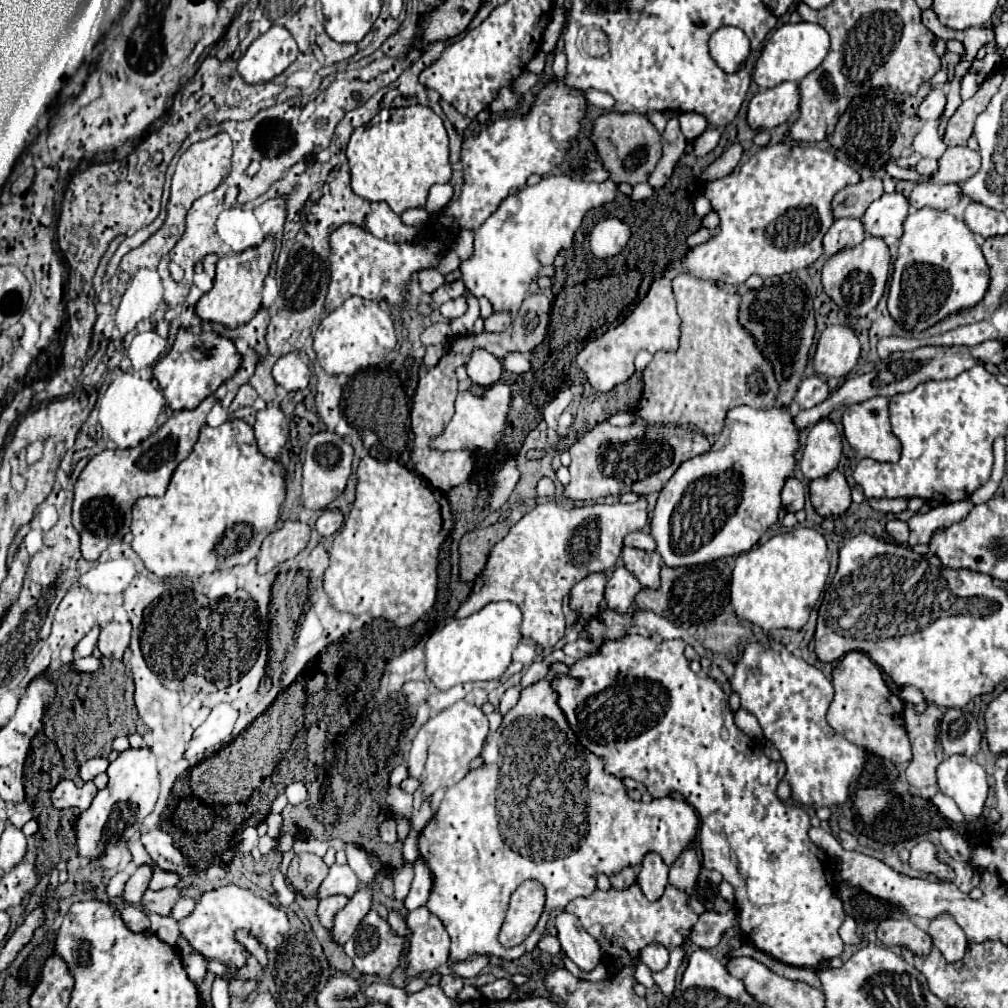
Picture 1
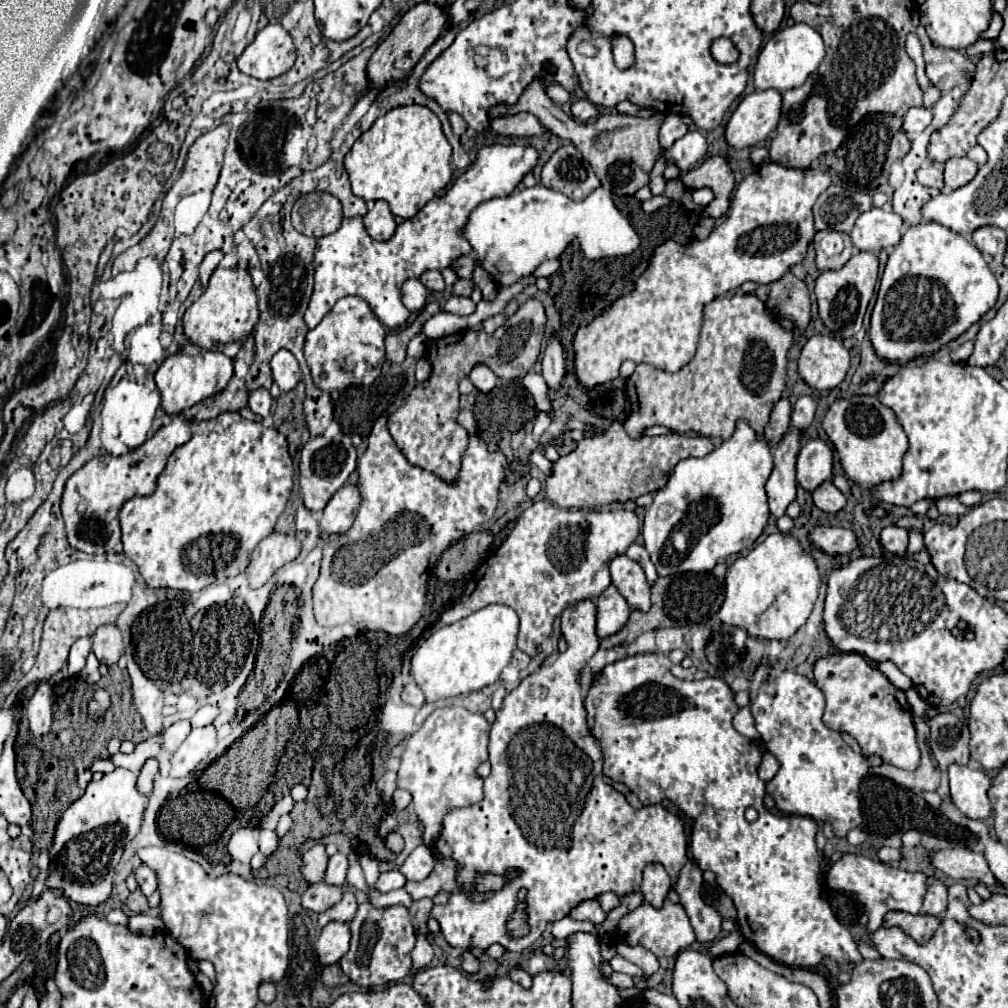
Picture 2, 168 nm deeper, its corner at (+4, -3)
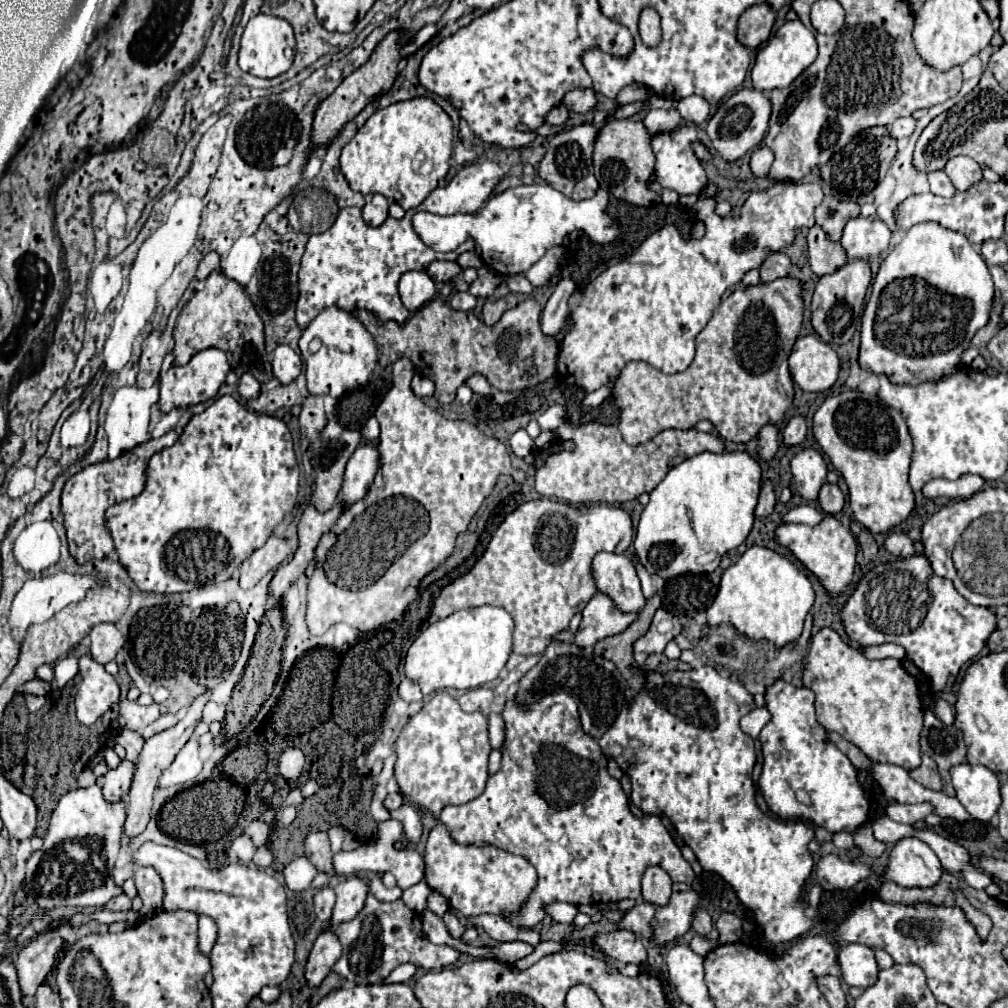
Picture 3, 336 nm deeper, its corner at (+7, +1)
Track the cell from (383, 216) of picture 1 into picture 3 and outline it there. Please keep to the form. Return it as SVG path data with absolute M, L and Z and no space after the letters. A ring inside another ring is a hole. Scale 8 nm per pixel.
M372 194L362 208L362 218L368 226L380 226L388 218L388 200L382 194Z

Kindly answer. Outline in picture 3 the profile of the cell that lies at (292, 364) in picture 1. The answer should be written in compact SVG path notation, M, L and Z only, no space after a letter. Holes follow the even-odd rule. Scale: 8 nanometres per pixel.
M286 344L278 346L274 350L274 360L272 360L272 372L282 384L290 384L298 378L302 370L302 360L300 356Z

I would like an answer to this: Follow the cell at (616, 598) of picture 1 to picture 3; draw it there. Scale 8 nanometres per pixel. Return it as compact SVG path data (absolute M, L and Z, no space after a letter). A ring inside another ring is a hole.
M598 592L582 610L582 622L574 634L574 644L578 648L594 646L606 636L624 632L624 628L628 628L636 618L638 614L622 614L608 596Z

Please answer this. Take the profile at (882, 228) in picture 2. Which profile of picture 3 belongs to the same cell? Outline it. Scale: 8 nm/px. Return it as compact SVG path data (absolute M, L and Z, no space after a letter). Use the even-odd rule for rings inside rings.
M858 216L844 226L840 244L848 260L854 260L854 258L870 260L880 256L884 250L888 250L890 236L892 232L882 220Z

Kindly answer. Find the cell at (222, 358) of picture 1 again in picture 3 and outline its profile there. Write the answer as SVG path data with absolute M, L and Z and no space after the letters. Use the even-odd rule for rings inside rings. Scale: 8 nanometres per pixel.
M208 348L194 354L192 360L184 366L172 366L164 376L160 376L160 400L158 400L160 410L170 412L174 408L188 408L208 398L214 398L218 388L224 384L228 370L230 366L228 366L226 352L218 348Z

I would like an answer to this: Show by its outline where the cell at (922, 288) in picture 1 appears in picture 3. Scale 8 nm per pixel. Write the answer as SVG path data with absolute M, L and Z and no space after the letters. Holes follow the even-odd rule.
M924 222L912 226L904 240L884 258L872 296L862 314L860 328L860 368L874 374L886 374L894 384L938 382L962 368L960 354L970 346L974 334L990 320L994 284L980 252L960 232Z

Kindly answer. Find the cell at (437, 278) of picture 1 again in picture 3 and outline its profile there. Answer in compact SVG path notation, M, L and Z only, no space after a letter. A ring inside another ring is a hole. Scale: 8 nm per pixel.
M432 262L426 270L426 274L434 280L434 282L450 282L454 280L458 274L462 272L462 268L458 266L458 262Z

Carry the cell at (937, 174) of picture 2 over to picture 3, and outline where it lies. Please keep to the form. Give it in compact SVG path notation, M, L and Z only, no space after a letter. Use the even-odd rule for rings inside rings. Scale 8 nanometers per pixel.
M944 170L930 172L930 174L928 174L928 182L930 182L930 192L932 192L932 194L944 196L944 198L952 198L952 196L956 194L954 184L950 182L950 178L946 176Z

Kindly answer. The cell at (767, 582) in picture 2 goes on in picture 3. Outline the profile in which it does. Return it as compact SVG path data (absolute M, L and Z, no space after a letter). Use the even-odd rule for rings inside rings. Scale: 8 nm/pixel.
M752 546L734 566L724 570L720 590L708 608L708 624L718 626L728 622L750 640L770 640L782 648L800 638L804 618L812 604L814 590L804 572L774 550Z

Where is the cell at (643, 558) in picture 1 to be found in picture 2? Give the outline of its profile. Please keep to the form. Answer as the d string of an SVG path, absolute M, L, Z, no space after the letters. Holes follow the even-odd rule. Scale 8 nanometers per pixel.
M625 554L617 556L611 562L611 580L619 588L619 592L625 596L631 608L647 610L651 606L649 582L645 578L643 568L635 560L627 558Z

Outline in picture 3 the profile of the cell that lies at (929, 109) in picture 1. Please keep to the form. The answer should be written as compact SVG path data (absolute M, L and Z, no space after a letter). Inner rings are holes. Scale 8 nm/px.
M906 116L906 118L898 118L888 130L892 138L908 138L914 132L914 126L916 126L916 120L912 116Z

